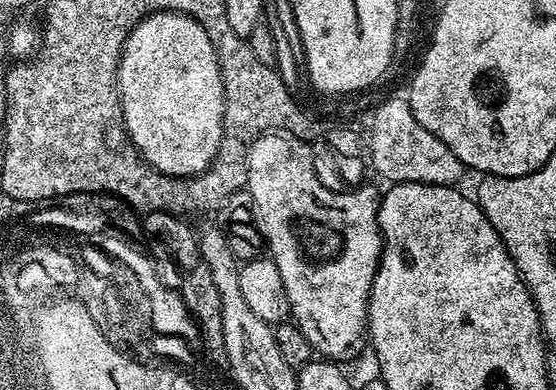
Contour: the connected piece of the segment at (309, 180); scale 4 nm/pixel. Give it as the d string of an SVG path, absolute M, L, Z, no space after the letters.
M271 132L262 135L250 146L250 158L248 164L248 176L246 177L246 189L254 197L254 216L258 228L262 232L265 245L268 247L269 257L274 259L276 268L280 272L280 280L284 280L284 292L290 305L289 317L298 323L300 332L308 336L308 340L314 345L315 351L323 359L335 364L347 364L362 349L367 349L368 319L370 316L370 289L374 283L374 277L378 271L378 262L382 259L382 229L378 226L379 191L374 191L370 186L362 186L359 190L330 190L320 181L314 171L314 151L303 139L291 138L282 132Z

